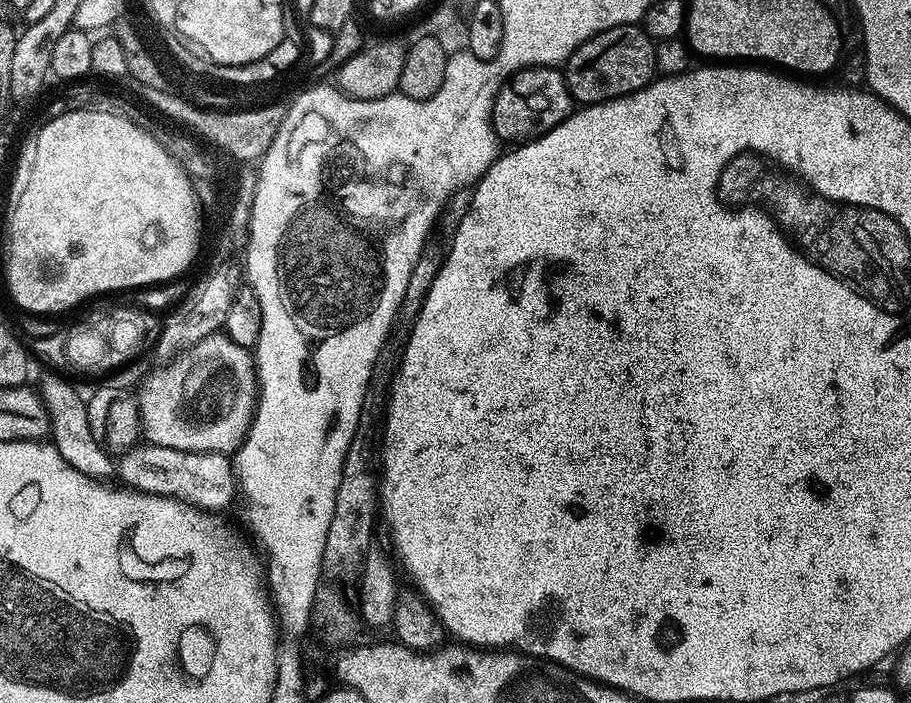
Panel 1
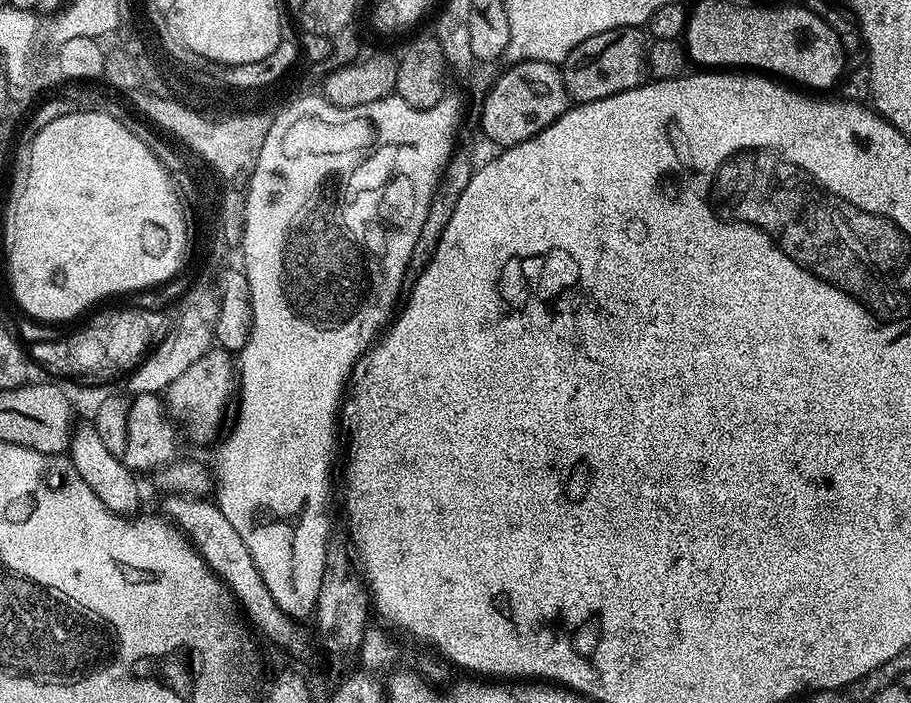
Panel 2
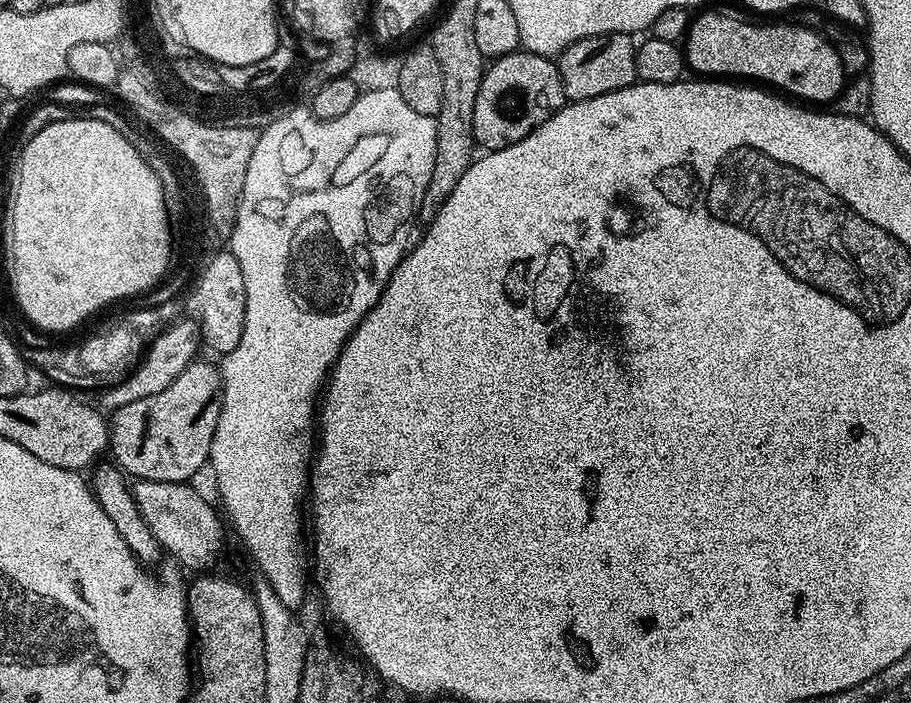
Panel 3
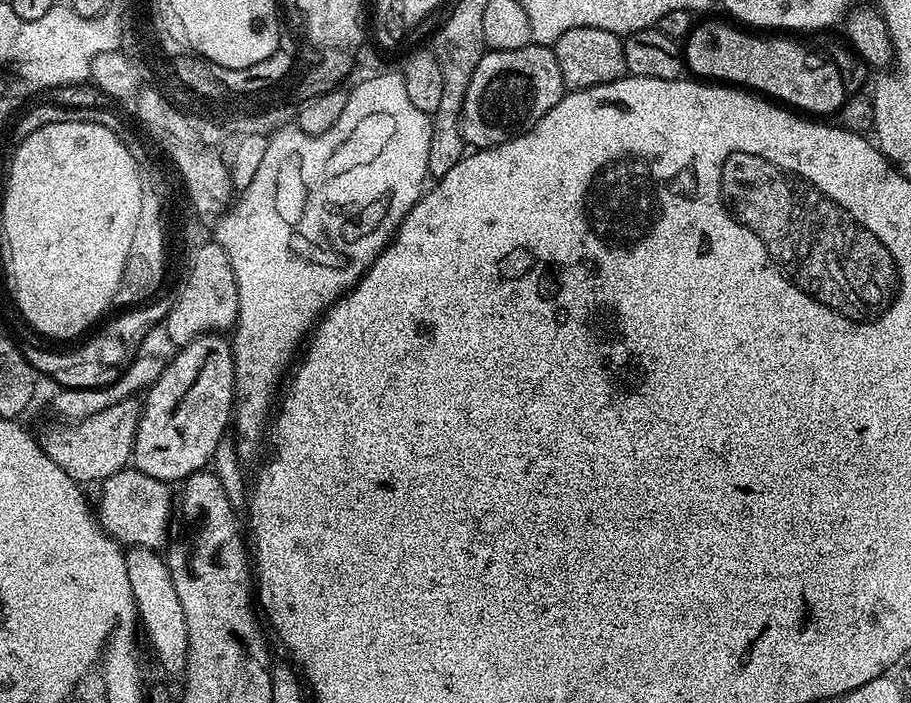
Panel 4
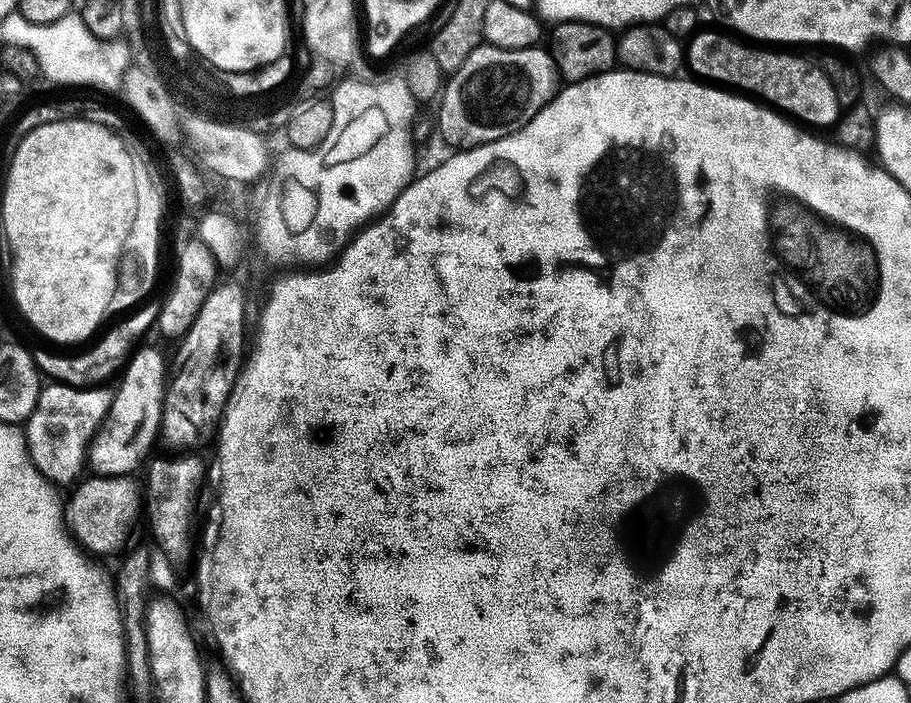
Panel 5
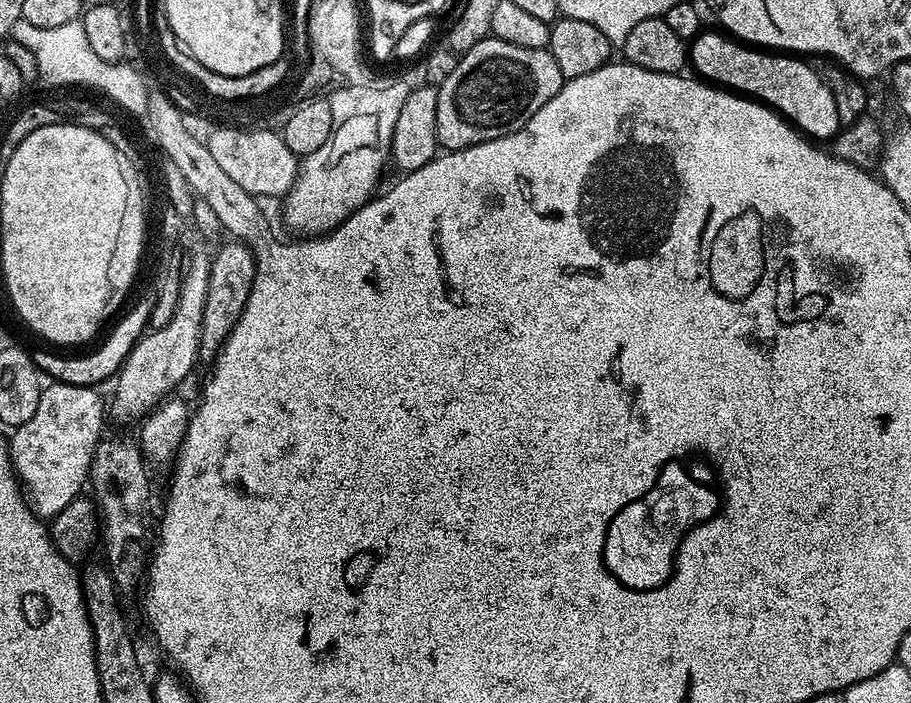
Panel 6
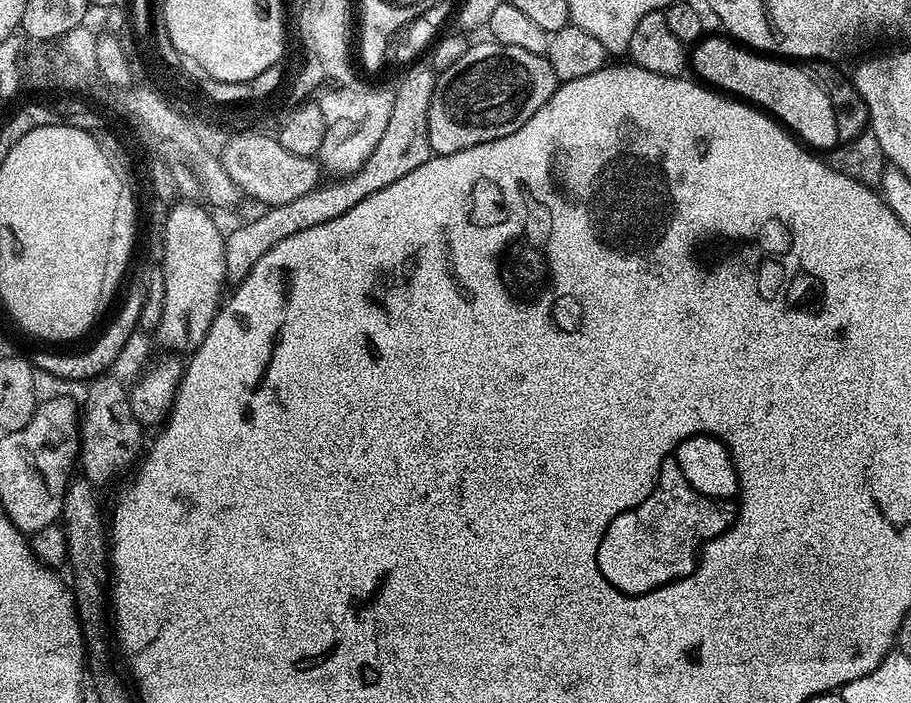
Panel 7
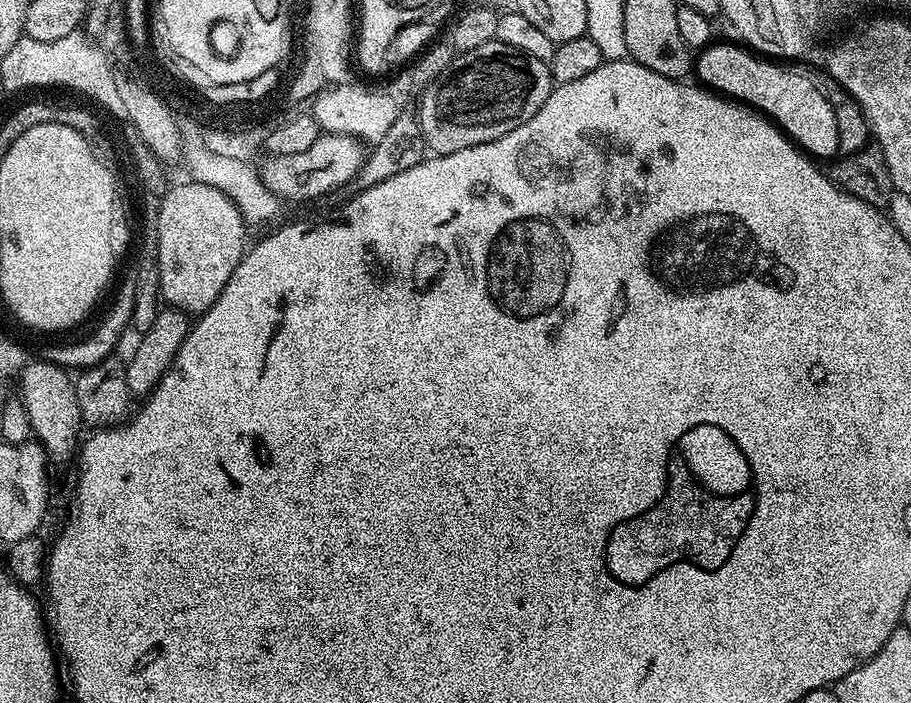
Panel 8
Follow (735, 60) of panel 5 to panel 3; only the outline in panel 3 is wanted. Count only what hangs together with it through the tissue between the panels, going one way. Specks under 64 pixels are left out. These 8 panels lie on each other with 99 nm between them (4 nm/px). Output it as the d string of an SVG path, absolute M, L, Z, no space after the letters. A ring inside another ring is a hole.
M703 12L689 23L686 37L686 64L696 71L693 73L773 84L768 86L781 88L776 90L816 106L827 105L824 104L827 100L835 101L843 92L846 73L840 61L840 48L825 33L824 37L804 24L751 24L728 12Z

